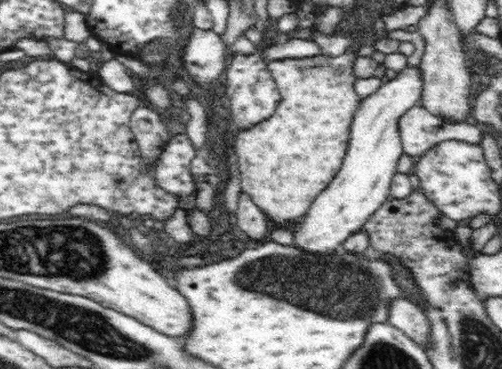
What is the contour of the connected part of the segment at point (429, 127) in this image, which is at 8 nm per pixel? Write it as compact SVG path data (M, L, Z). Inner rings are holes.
M418 104L407 110L399 120L399 134L402 149L407 156L419 157L427 149L447 139L463 142L479 142L483 133L469 122L450 124L433 116Z

